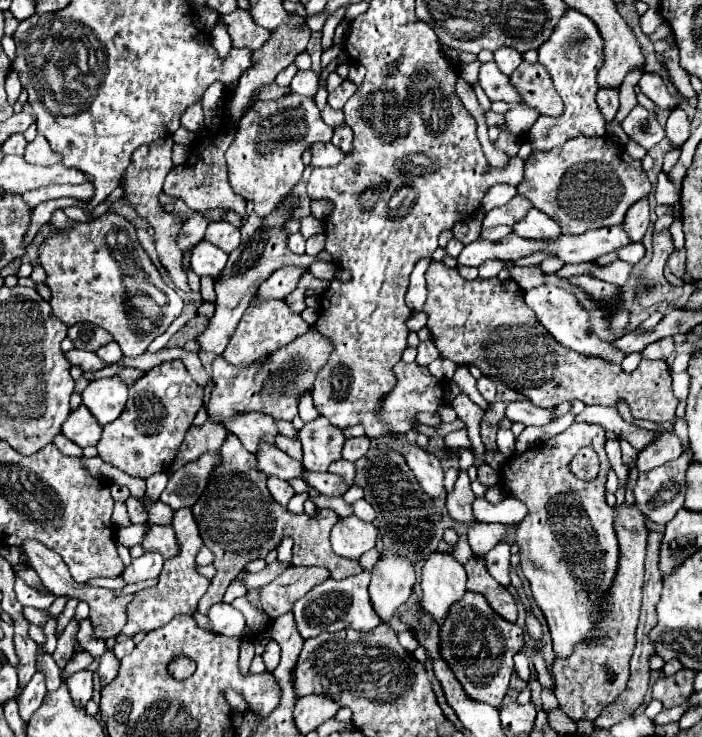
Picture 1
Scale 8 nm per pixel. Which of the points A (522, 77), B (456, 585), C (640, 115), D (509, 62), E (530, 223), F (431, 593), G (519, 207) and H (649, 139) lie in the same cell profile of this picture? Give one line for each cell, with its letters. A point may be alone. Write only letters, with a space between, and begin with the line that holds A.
A
B F
C H
D
E
G

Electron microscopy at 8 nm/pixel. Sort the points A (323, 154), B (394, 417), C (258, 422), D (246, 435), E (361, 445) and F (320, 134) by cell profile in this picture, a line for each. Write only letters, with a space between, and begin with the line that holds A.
A
B
C D
E
F

